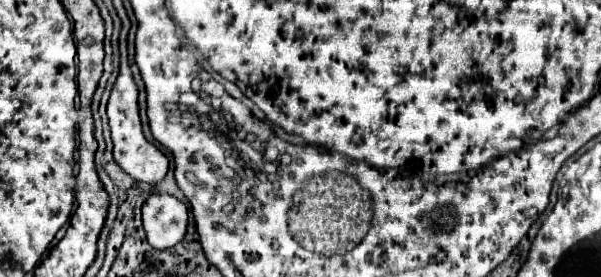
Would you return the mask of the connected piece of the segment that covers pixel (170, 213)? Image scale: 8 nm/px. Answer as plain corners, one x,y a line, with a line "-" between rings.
151,194
143,204
143,226
147,242
155,250
167,250
185,236
187,206
169,194

